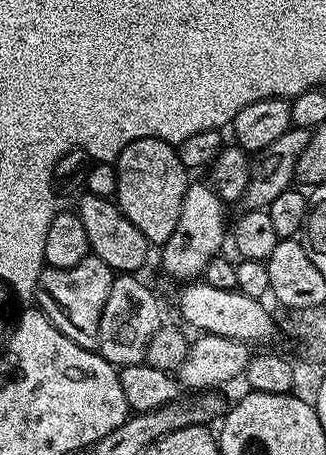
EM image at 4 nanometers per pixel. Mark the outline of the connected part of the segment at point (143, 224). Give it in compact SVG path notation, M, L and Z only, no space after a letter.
M141 138L130 142L124 152L120 152L116 163L118 171L118 192L116 205L122 209L124 216L144 232L146 241L151 244L161 244L172 236L176 229L176 220L180 220L180 204L184 204L184 192L188 185L188 171L184 164L180 164L180 156L177 149L171 143L159 138Z

